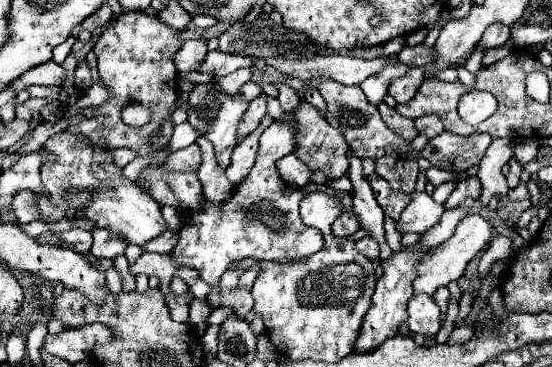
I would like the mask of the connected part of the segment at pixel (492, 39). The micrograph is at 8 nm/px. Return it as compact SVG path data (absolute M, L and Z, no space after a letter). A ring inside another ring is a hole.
M491 24L485 32L483 32L483 38L479 40L479 48L495 48L495 46L501 46L509 40L511 36L511 28L505 28L505 24Z

